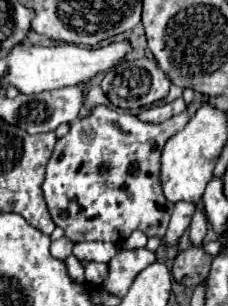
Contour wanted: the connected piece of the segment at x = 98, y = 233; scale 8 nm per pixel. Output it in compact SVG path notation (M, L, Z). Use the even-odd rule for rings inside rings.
M196 93L194 101L180 115L158 125L144 123L134 115L120 115L104 105L92 109L88 117L70 123L68 135L56 141L42 185L52 221L64 229L64 237L72 243L122 243L136 229L146 237L164 237L174 203L162 193L160 155L166 141L206 103L210 99Z

